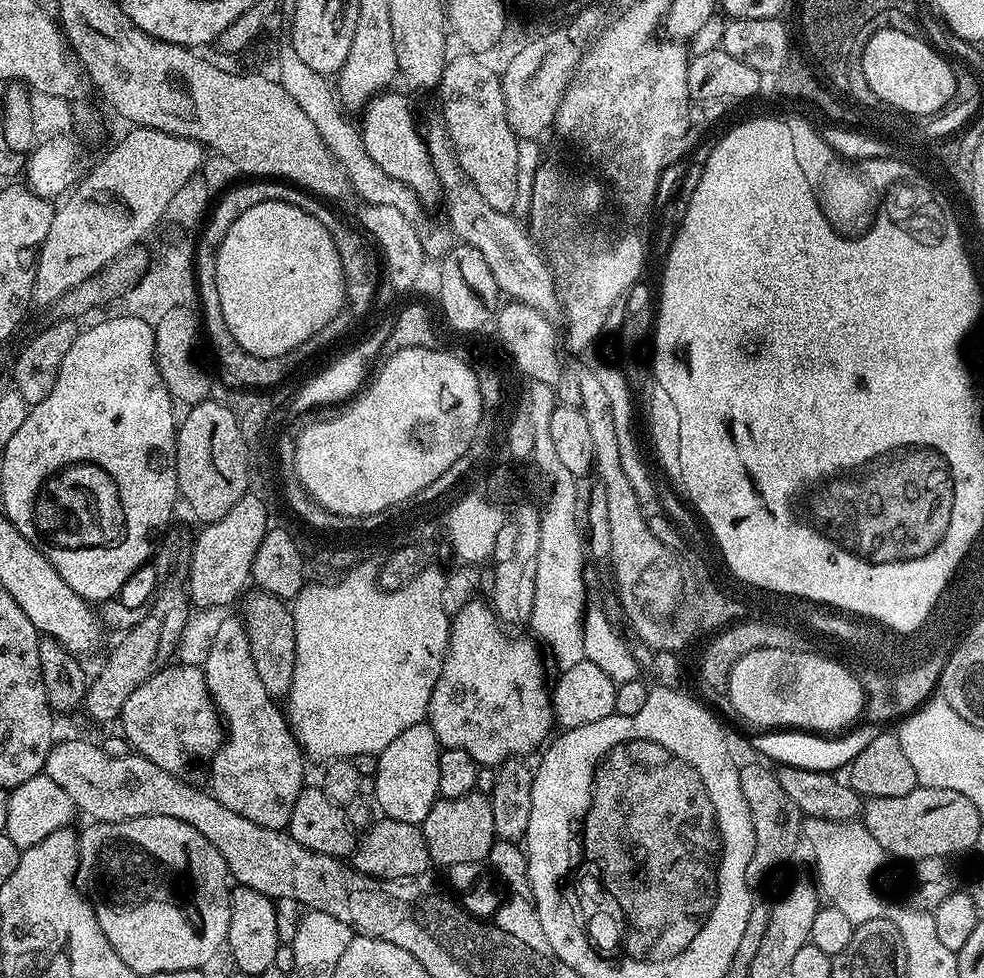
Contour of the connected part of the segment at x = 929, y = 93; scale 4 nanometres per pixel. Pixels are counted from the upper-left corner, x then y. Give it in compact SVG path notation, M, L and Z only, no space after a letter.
M892 27L884 28L880 32L880 36L876 36L876 40L872 40L872 44L868 44L868 56L864 56L862 62L862 74L868 75L870 90L876 91L878 98L892 100L893 106L899 108L909 108L912 117L919 118L922 113L928 112L928 108L948 108L956 95L953 65L948 65L940 56L942 56L941 53L927 39L899 33Z

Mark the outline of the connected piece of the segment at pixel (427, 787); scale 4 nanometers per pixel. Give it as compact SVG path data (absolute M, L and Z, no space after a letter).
M425 722L410 726L410 730L402 730L386 750L378 753L374 803L384 811L381 813L387 819L423 825L426 814L430 814L440 796L438 758L441 751L434 730Z

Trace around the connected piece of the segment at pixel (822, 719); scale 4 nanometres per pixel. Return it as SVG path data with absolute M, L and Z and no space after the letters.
M753 650L743 654L729 672L726 694L742 719L761 724L764 730L797 729L836 734L855 725L865 711L863 687L856 685L848 672L836 668L836 664L812 660L812 656L802 654Z

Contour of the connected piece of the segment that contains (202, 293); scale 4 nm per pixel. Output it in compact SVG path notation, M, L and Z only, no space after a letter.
M248 178L243 182L245 184L234 185L217 204L215 201L214 207L203 225L204 233L201 234L200 245L196 248L196 254L194 253L196 295L199 307L203 310L214 310L214 302L218 302L216 251L222 246L222 238L226 238L226 230L230 230L230 226L234 226L234 222L238 222L238 218L242 218L242 214L246 214L246 210L250 210L250 206L258 206L258 202L277 200L306 210L306 214L310 214L310 218L318 218L318 222L322 222L322 226L326 226L344 267L344 299L347 307L349 309L352 307L356 312L366 311L371 306L372 299L377 299L380 291L382 264L378 259L377 249L371 243L368 245L362 238L364 236L356 228L357 233L350 225L343 224L343 219L339 215L328 216L329 205L323 199L276 178Z

